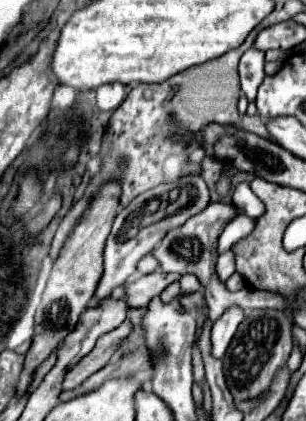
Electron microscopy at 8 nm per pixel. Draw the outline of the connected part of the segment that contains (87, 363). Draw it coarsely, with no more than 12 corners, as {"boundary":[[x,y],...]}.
{"boundary":[[126,319],[102,335],[94,349],[66,373],[62,391],[82,385],[110,361],[130,333]]}

